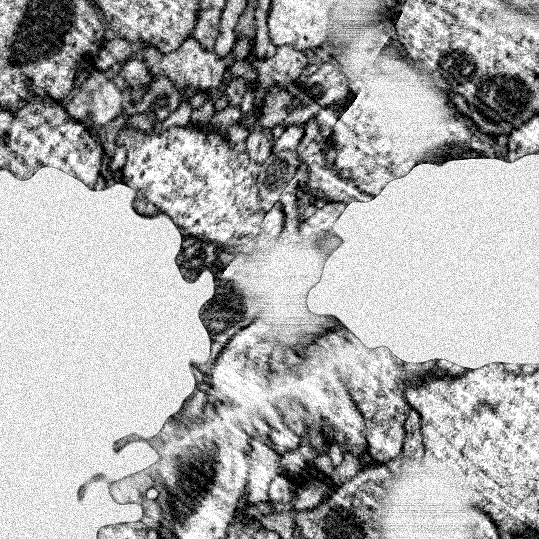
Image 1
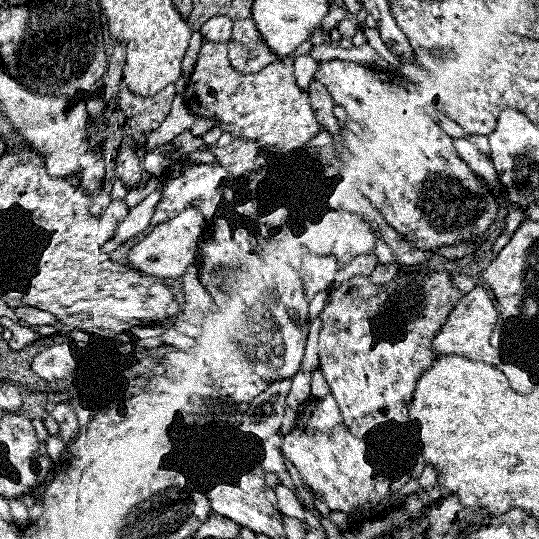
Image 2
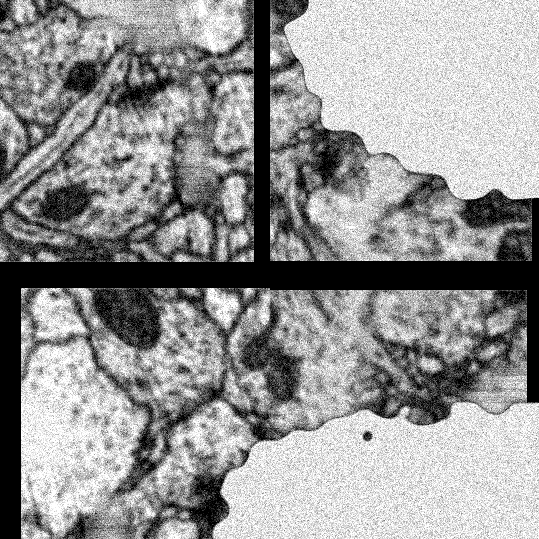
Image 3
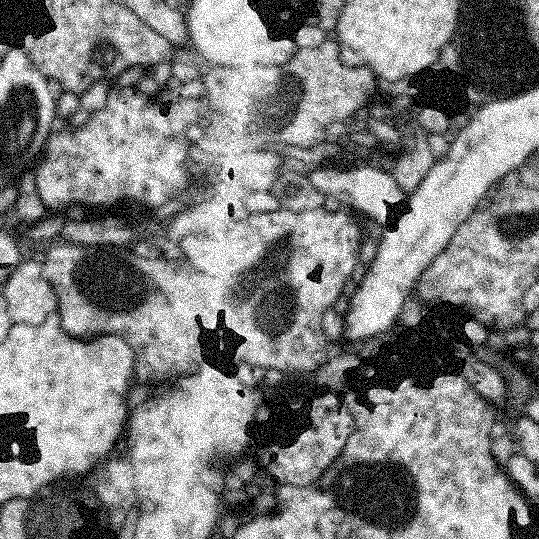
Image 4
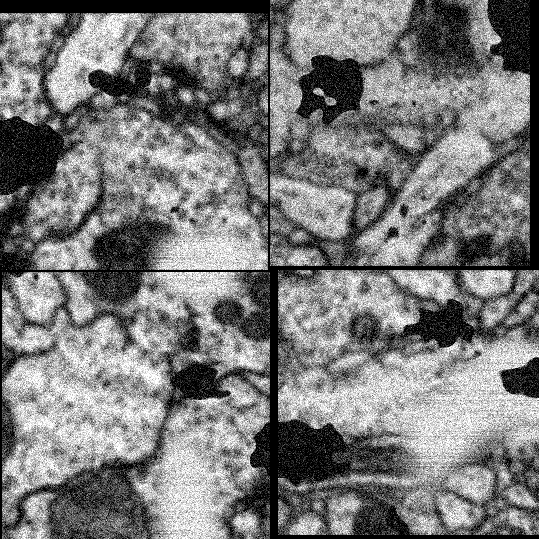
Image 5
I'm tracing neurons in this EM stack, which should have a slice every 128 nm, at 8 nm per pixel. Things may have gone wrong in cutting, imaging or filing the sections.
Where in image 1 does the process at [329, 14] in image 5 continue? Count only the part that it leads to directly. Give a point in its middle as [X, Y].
[152, 1]

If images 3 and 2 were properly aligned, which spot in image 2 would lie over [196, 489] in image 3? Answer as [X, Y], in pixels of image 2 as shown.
[367, 536]

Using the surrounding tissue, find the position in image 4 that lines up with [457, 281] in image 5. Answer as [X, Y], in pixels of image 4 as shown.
[189, 32]

